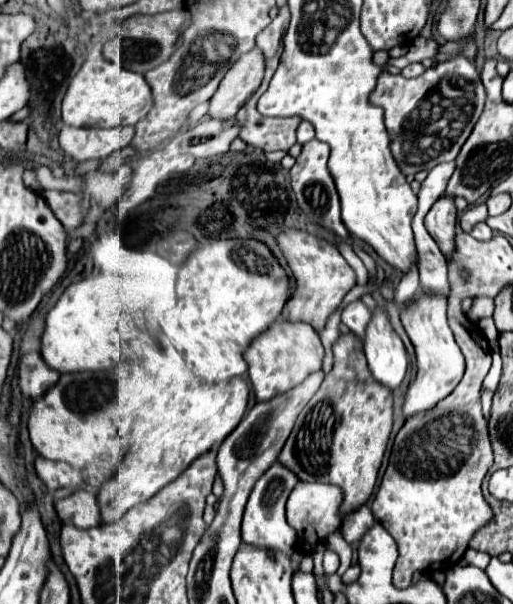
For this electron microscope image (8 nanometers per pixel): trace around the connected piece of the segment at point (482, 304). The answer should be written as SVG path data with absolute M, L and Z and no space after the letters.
M477 296L477 298L473 298L473 306L471 306L471 310L467 312L467 318L477 324L481 318L491 316L491 314L493 314L493 298Z

